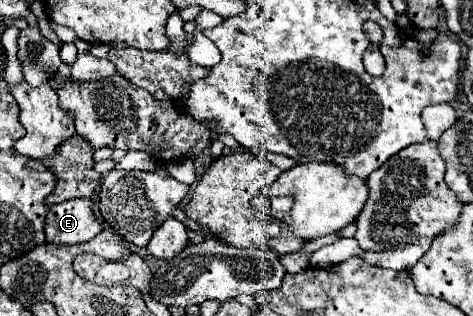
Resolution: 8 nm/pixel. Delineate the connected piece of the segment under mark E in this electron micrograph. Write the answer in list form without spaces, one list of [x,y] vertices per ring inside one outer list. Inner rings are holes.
[[[71,199],[57,205],[51,205],[45,215],[45,239],[49,245],[79,245],[91,241],[97,233],[101,233],[101,225],[97,223],[91,211],[91,199]]]

